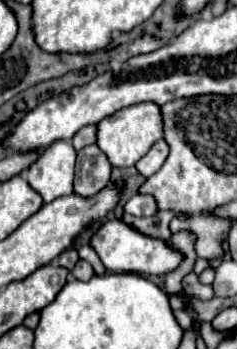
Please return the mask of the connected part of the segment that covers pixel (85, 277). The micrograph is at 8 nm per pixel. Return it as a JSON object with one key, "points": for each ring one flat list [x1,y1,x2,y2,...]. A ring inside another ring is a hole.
{"points":[[79,259,77,261,77,265,73,267,73,277,75,279,79,279,79,281,89,281,93,275,95,275,95,271,93,271,93,267,87,263,87,261,83,261,83,259]]}

